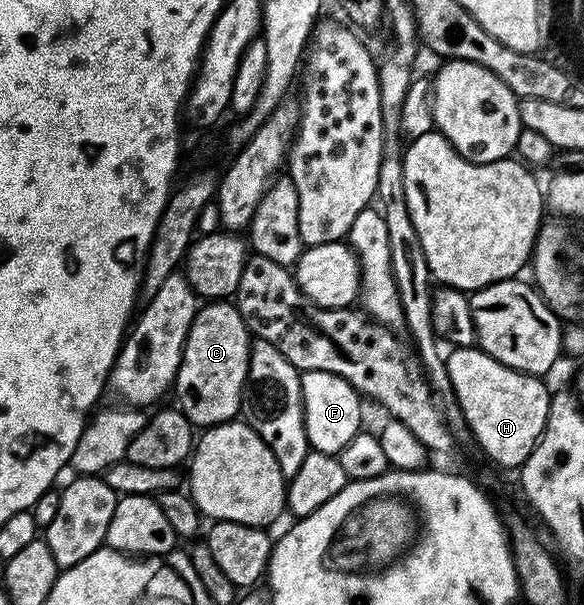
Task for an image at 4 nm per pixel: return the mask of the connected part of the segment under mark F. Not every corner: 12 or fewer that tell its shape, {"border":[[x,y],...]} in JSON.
{"border":[[301,373],[305,430],[340,454],[362,428],[362,398],[334,373]]}

